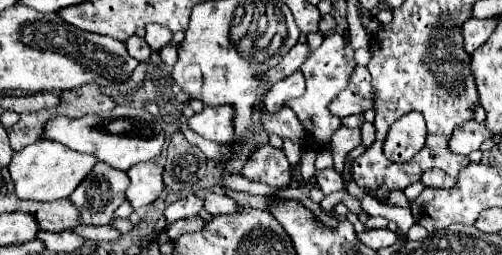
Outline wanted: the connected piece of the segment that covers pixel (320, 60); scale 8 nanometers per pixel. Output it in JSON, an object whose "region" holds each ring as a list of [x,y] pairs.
{"region":[[[337,32],[325,36],[325,42],[317,50],[313,50],[311,56],[305,60],[305,64],[301,66],[301,72],[307,80],[307,92],[301,98],[288,100],[285,105],[297,114],[303,130],[307,132],[309,144],[315,152],[325,148],[329,144],[333,132],[337,128],[341,128],[341,118],[337,118],[335,114],[329,112],[329,102],[333,102],[333,98],[337,98],[337,94],[341,90],[345,90],[345,86],[349,86],[353,68],[355,68],[355,60],[345,58],[345,38]]]}

